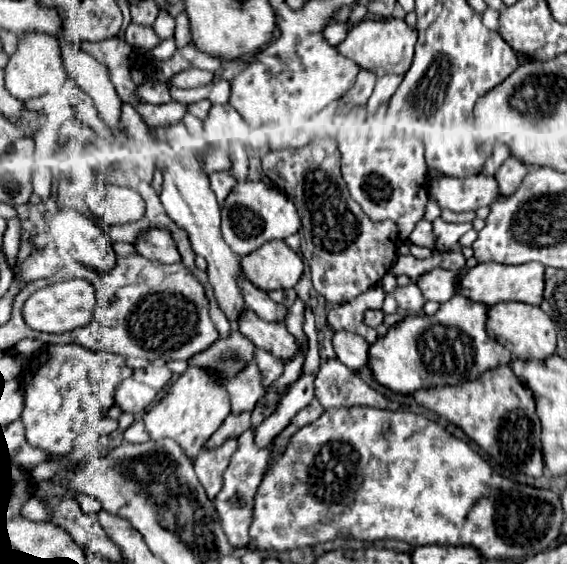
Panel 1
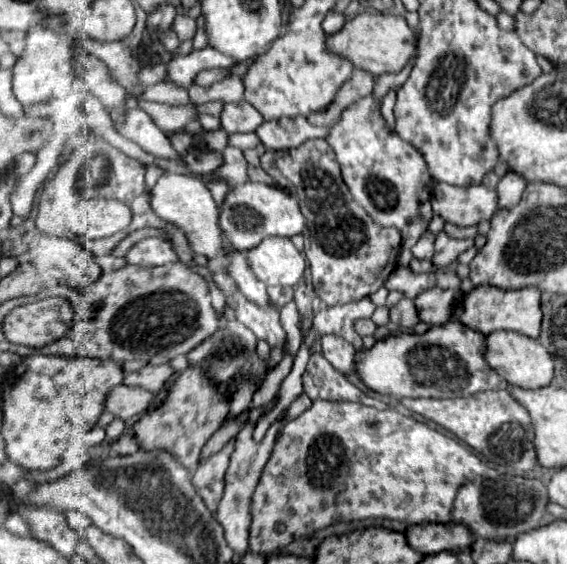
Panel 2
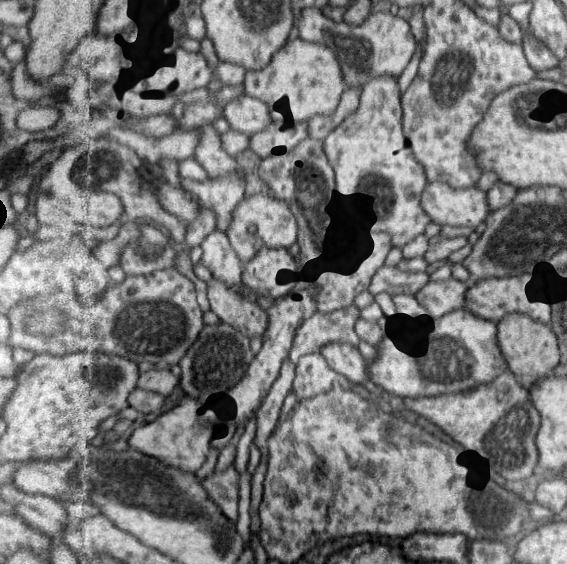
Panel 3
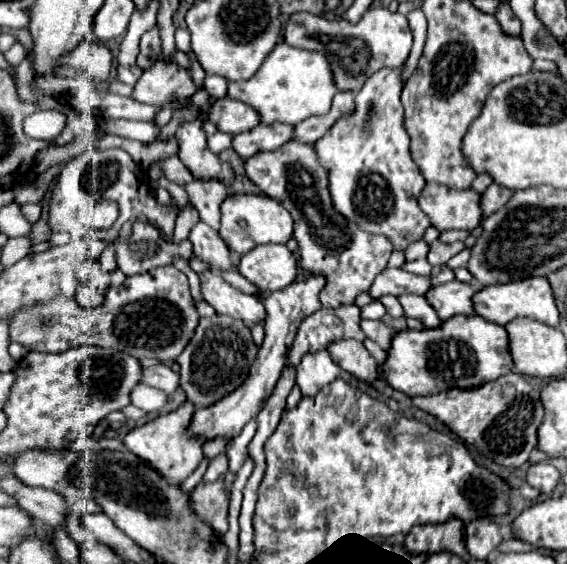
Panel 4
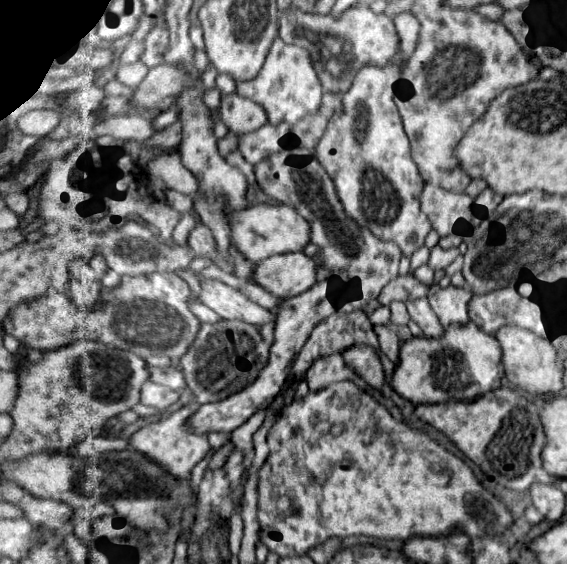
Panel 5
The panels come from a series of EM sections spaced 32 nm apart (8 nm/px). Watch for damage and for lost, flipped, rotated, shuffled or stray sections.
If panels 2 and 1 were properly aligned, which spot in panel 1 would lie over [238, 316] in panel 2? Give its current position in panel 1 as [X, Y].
[238, 324]

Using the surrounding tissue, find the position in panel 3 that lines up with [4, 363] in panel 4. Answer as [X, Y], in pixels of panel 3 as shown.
[9, 369]

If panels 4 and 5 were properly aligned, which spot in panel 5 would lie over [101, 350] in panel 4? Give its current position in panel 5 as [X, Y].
[100, 347]

